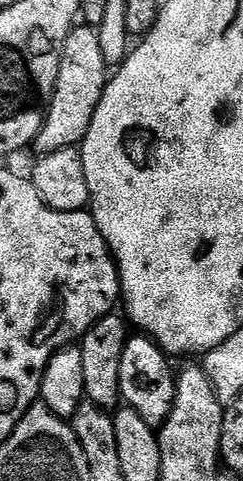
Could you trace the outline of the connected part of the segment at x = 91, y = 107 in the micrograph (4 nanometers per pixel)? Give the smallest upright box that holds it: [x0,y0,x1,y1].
[32,26,108,157]

